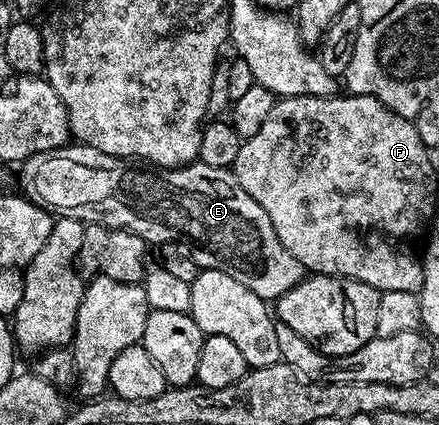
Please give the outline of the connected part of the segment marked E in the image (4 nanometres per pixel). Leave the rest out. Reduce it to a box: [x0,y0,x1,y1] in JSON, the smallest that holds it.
[20,142,307,302]

